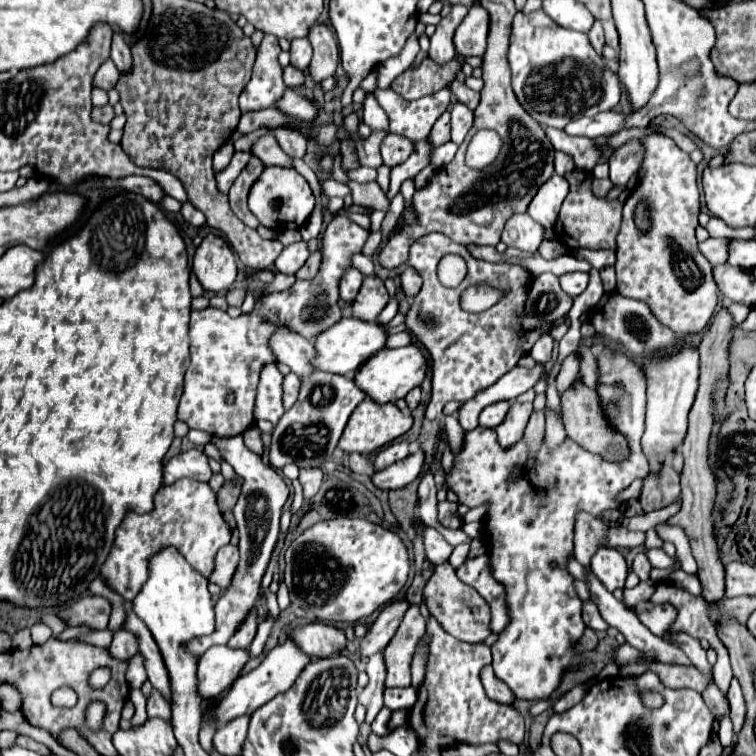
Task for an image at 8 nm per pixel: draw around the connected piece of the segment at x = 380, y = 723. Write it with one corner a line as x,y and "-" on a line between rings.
383,707
377,715
377,719
374,719
371,724
371,730
379,736
388,735
392,732
392,729
388,727
389,719
391,719
391,711
387,707

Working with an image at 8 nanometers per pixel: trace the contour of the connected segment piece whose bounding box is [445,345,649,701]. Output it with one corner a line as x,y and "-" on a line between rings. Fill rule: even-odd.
605,345
597,355
597,373
599,373
597,393
599,393
599,403
603,405
603,413
609,425
627,439
631,449
623,461
619,463
603,461
601,455
589,453
587,449
579,447
579,443
565,437
565,441
553,449
549,449
547,443
543,441
539,453
535,455
535,463
529,465
527,463
529,449
523,439
515,447
503,449
497,443
495,429
477,427
471,433
465,433
463,447
459,453
453,455
451,471
445,475
445,485
447,489
457,493
459,503
469,507
487,505
487,513
481,519
481,527
483,535
489,541
487,555
491,573
495,581
499,581
505,587
507,593
507,609
511,621
495,641
493,669
495,675
509,685
515,697
525,701
549,699
567,671
571,669
577,671
583,667
583,659
575,649
577,641
585,631
585,623
581,619
583,601
579,599
573,587
575,577
567,569
567,561
573,557
575,515
579,511
587,511
599,519
605,511
619,509
621,507
619,493
625,491
635,479
645,479
649,473
649,463
639,443
643,435
645,389
647,389
647,381
641,367
637,365
637,361
631,361
631,357
627,357
625,353
619,353
619,349
611,349
611,345

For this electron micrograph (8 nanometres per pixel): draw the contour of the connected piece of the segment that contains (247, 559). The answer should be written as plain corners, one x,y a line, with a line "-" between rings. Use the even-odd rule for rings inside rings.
243,435
211,437
209,443
213,443
219,449
221,459
227,461
235,469
235,473
243,479
239,501
233,507
233,513
235,513
235,519
237,519
237,529
239,529
239,539
241,539
239,541
241,561
239,561
239,569
237,569
237,573
233,577
233,583
229,585
227,591
223,591
221,599
215,605
215,613
217,613
217,629
215,629
215,633
185,643
185,647
191,653
199,655
199,657
213,645
227,645
227,641
231,639
235,629
241,625
245,615
253,609
255,599
259,597
261,577
263,577
263,573
267,569
269,557
271,557
273,547
275,547
275,543
279,539
281,509
283,509
283,505
285,505
285,501
289,497
289,487
287,487
285,479
271,465
269,467
263,465
261,457
245,447

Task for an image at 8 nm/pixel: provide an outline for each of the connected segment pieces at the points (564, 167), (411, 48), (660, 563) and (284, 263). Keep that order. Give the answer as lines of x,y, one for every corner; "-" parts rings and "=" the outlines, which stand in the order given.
561,151
555,153
555,165
557,165
557,173
559,175
565,175
565,173
569,173
569,171
575,169
573,159
567,153
561,153
=
411,33
411,37
407,39
407,45
403,47
403,53
399,53
399,57
391,57
387,59
381,69
379,69
379,83
377,87
391,87
391,81
401,75
417,57
419,53
419,39
417,33
=
649,549
647,557
653,567
659,569
681,569
681,561
677,557
669,557
663,549
=
299,241
299,243
293,243
293,245
287,245
281,255
277,257
275,261
275,267
277,271
281,273
287,273
287,275
295,275
303,263
307,261
309,257
309,247
307,247
307,241

